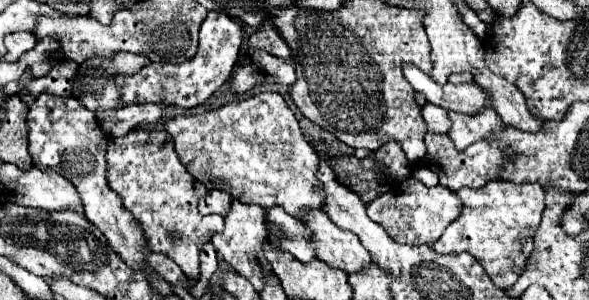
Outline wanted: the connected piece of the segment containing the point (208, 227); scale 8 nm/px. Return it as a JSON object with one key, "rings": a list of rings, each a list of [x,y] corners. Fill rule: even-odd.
{"rings":[[[134,129],[124,137],[110,137],[106,161],[108,183],[120,195],[122,207],[136,215],[138,225],[150,241],[150,249],[170,257],[188,279],[196,281],[200,277],[200,249],[214,233],[224,229],[224,219],[198,211],[198,201],[208,189],[180,165],[168,133]],[[148,217],[152,217],[152,223],[148,223]]]}

